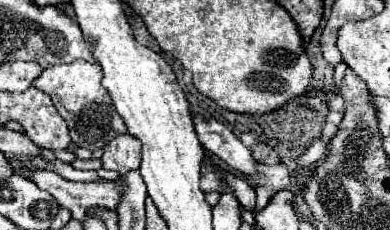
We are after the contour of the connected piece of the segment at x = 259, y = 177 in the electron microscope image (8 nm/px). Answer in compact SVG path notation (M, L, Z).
M257 164L255 170L257 172L253 176L253 186L257 192L257 206L253 212L261 210L275 192L287 190L291 184L291 174L289 174L285 164L275 164L275 166Z

